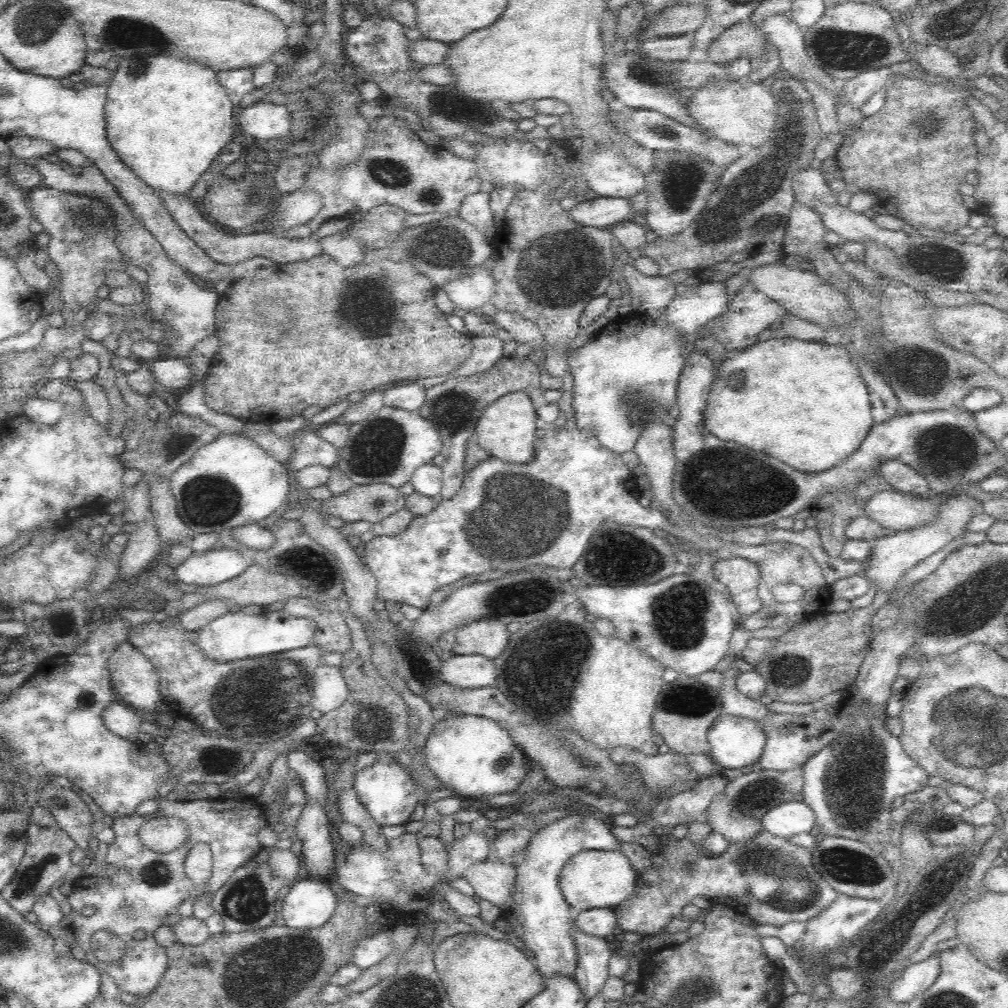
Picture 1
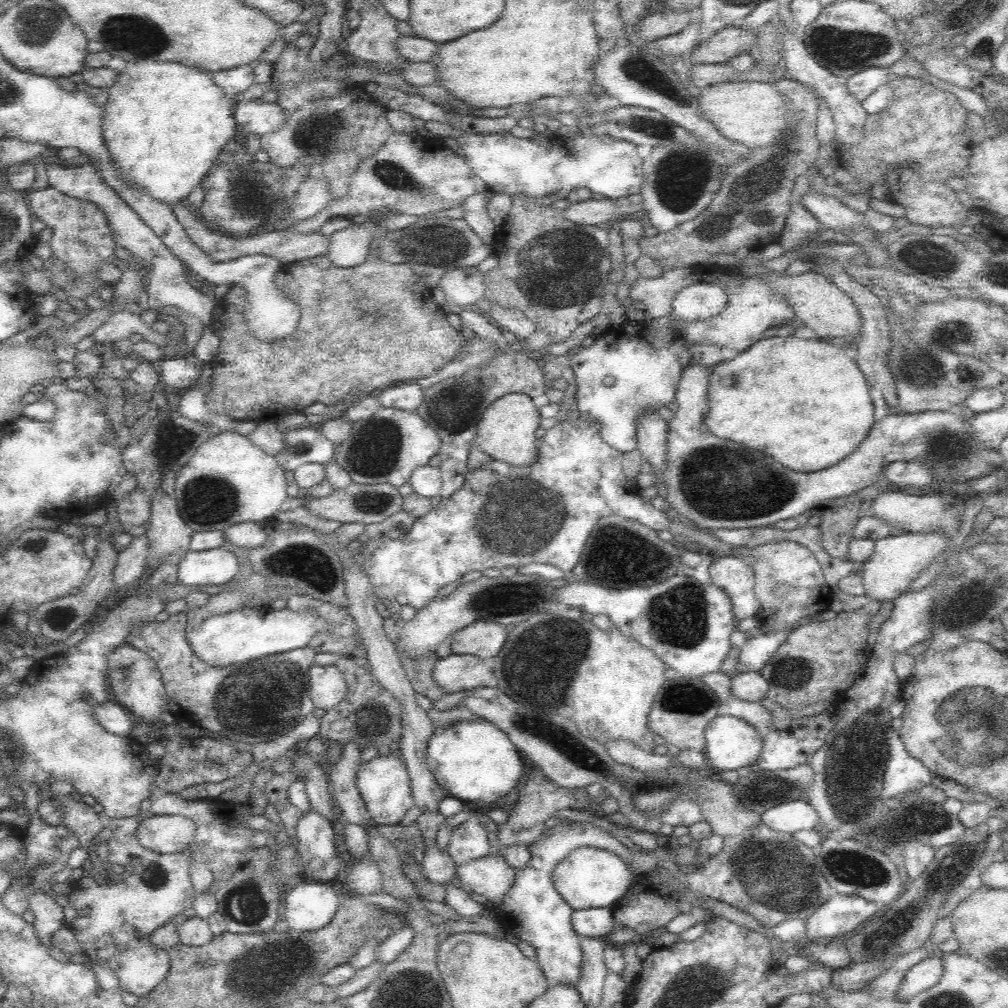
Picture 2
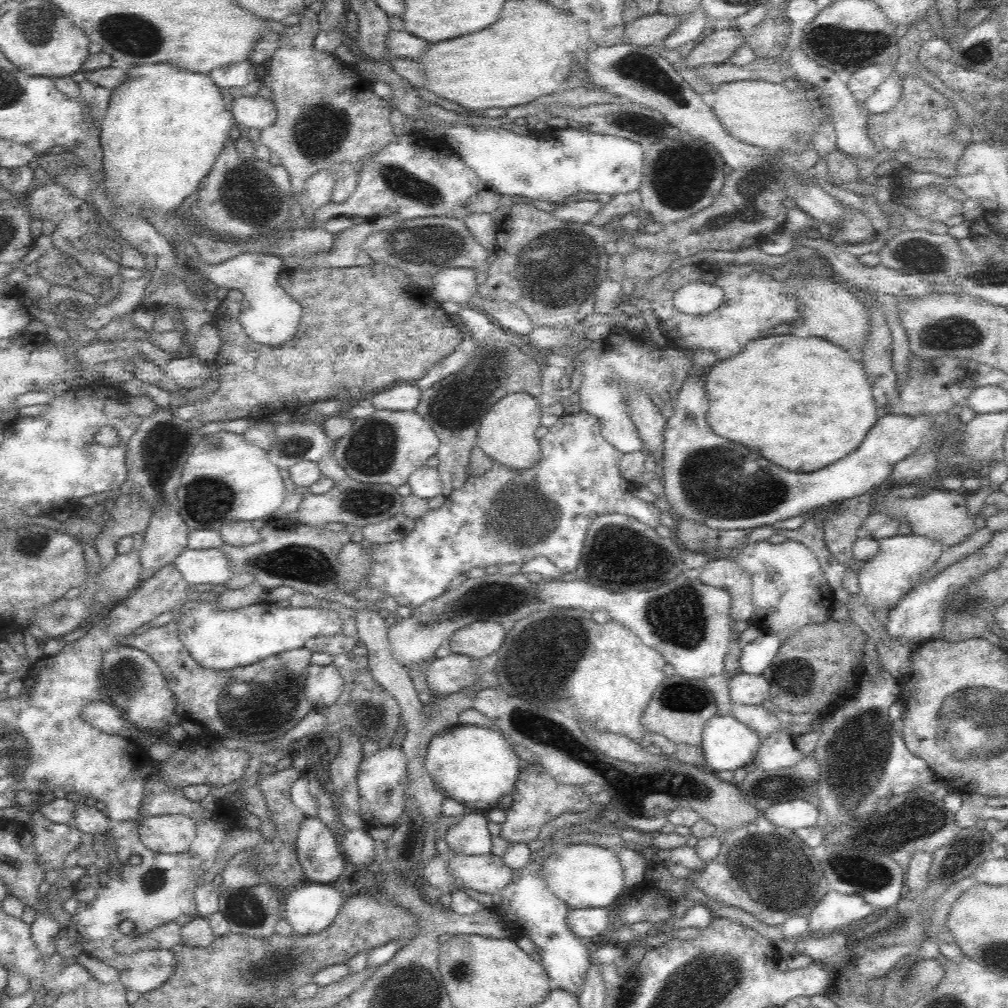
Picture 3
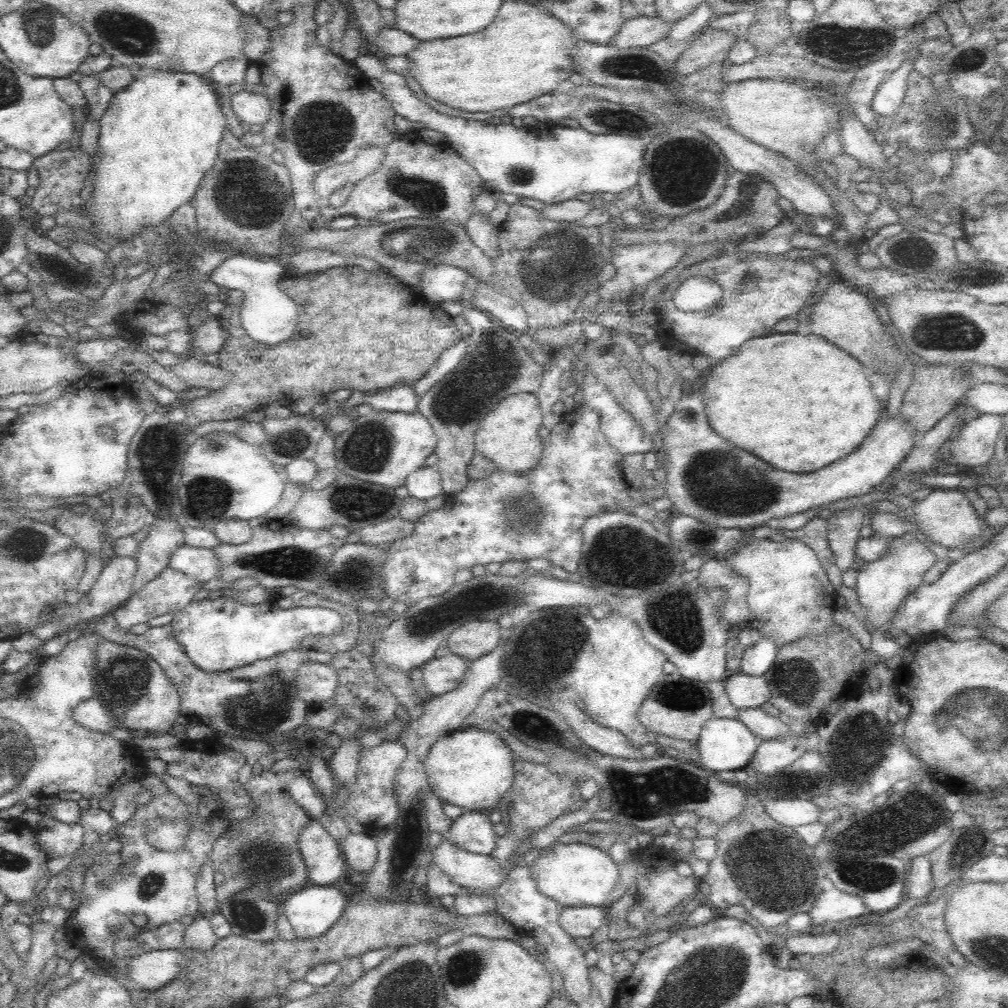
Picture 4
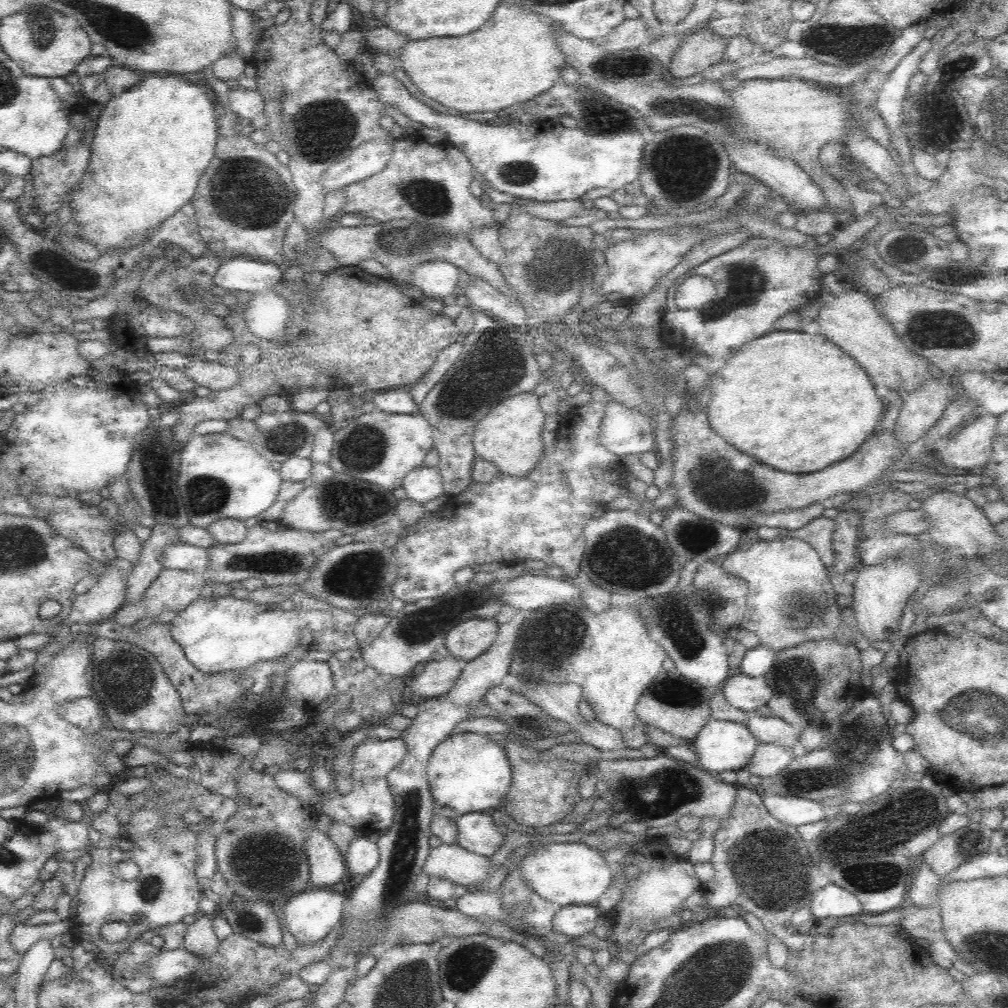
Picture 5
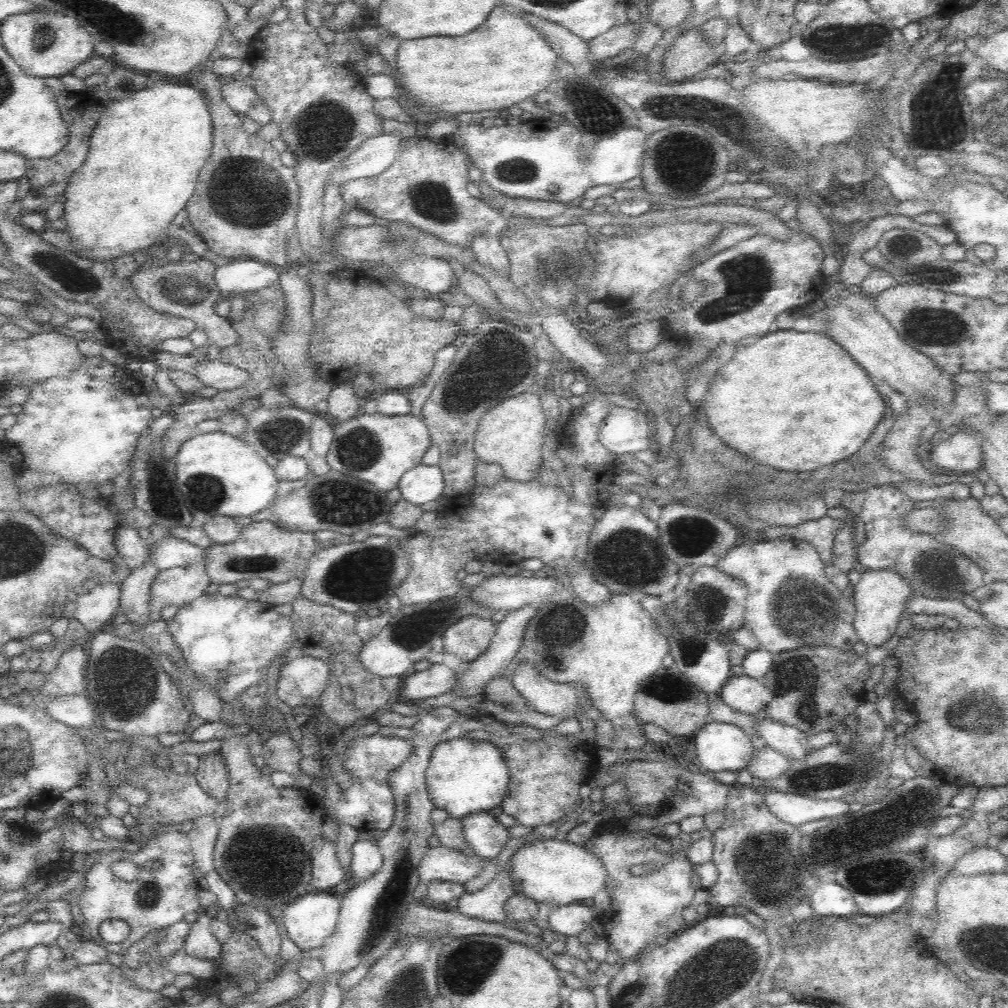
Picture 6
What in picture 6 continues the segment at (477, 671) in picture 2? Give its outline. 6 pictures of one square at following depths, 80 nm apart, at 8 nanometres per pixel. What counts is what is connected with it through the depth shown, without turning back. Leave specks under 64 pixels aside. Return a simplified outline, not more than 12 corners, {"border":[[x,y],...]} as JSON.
{"border":[[441,663],[412,670],[395,698],[452,693],[459,671]]}

